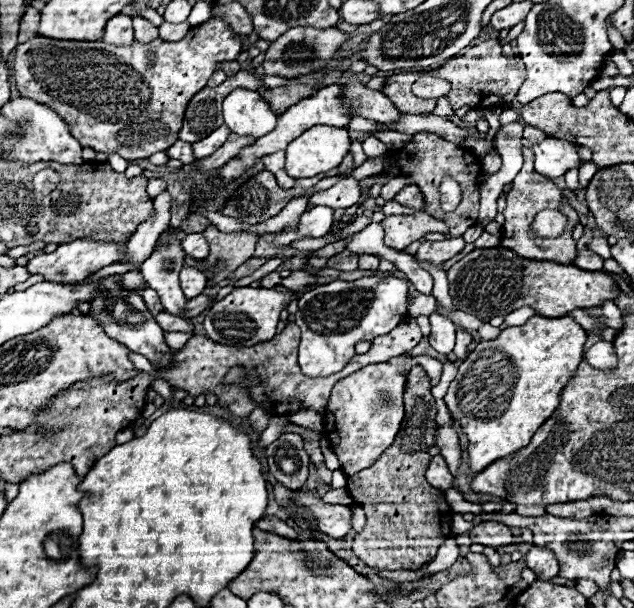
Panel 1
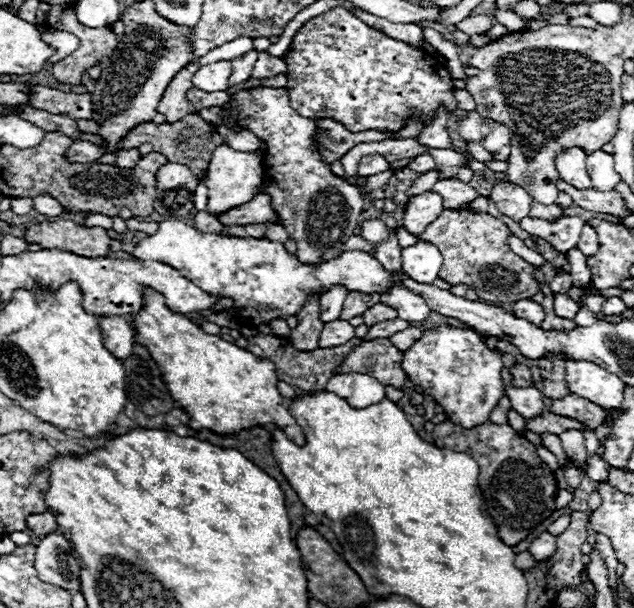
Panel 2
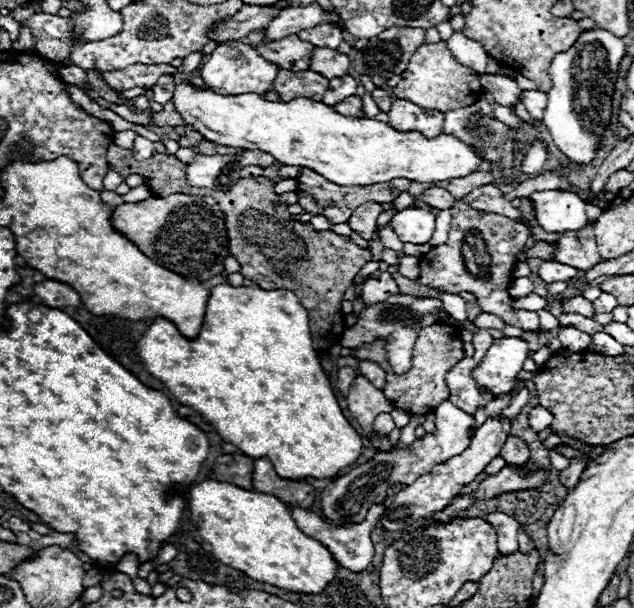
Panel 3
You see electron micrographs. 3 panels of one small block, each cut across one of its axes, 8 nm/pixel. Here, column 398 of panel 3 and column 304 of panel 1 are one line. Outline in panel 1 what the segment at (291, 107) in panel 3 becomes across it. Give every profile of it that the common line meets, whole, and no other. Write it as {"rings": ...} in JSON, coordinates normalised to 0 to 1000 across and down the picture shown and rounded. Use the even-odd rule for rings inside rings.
{"rings":[[[502,204],[476,217],[451,243],[451,283],[461,293],[492,293],[530,276],[552,247],[546,211]]]}

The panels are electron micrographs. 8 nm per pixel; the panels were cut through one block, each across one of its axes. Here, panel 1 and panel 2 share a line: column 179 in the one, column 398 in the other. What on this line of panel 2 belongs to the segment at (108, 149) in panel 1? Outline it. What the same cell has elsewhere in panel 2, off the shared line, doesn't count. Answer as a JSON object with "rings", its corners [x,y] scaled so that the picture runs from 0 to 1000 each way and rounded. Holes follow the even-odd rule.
{"rings":[[[539,10],[486,33],[464,56],[451,105],[461,178],[467,178],[473,191],[486,191],[492,197],[524,194],[555,217],[599,214],[609,220],[628,220],[640,207],[640,194],[662,191],[666,204],[678,207],[688,197],[688,184],[694,174],[700,174],[703,184],[716,184],[722,178],[722,168],[716,161],[716,132],[707,112],[697,112],[694,99],[631,66],[612,63],[609,56],[574,39]]]}

